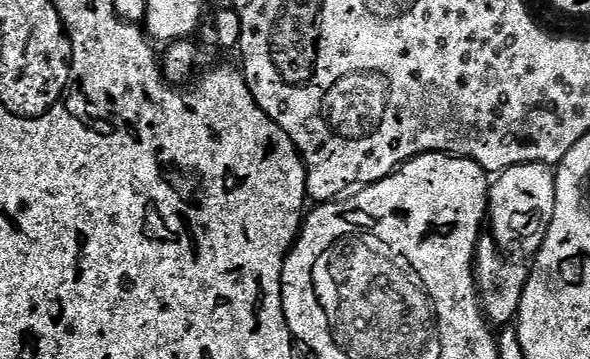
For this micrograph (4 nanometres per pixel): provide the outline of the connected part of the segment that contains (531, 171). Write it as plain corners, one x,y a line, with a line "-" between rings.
542,162
514,165
503,170
491,183
487,202
491,237
514,258
533,257
543,244
556,208
555,169

